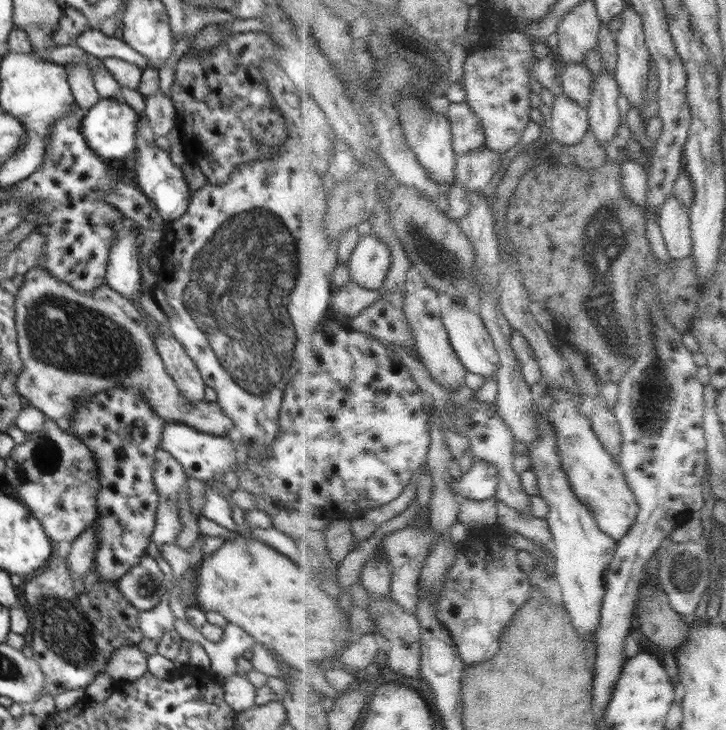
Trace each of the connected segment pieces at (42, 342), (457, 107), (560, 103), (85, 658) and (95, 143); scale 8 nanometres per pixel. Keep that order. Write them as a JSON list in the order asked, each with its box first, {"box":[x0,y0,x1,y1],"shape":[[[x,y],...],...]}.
[{"box":[15,268,234,436],"shape":[[[31,268],[16,293],[15,320],[19,356],[24,366],[17,376],[17,392],[20,397],[28,400],[30,406],[39,408],[49,420],[70,434],[73,432],[71,423],[80,406],[92,401],[96,394],[116,388],[137,391],[152,411],[166,423],[183,423],[212,436],[224,436],[234,428],[216,401],[192,402],[181,394],[177,383],[166,371],[155,342],[146,331],[148,320],[142,310],[124,295],[112,290],[106,282],[90,293],[83,293],[54,278],[44,268]]]},{"box":[448,102,487,155],"shape":[[[453,102],[448,114],[455,132],[455,150],[464,155],[487,144],[487,134],[482,119],[468,102]]]},{"box":[551,95,591,144],"shape":[[[570,95],[555,96],[551,129],[555,141],[576,144],[591,130],[591,112]]]},{"box":[23,547,145,696],"shape":[[[57,547],[48,559],[46,568],[32,580],[24,583],[23,590],[26,604],[30,608],[28,613],[34,622],[34,632],[32,632],[34,640],[31,646],[33,657],[38,661],[46,677],[43,694],[50,693],[57,696],[66,690],[87,687],[99,673],[104,672],[104,666],[114,650],[118,650],[120,646],[137,645],[145,638],[138,626],[141,611],[120,592],[119,581],[108,583],[100,579],[94,566],[82,579],[72,579],[68,571],[68,561],[58,553]]]},{"box":[80,97,139,161],"shape":[[[121,97],[101,98],[85,113],[80,132],[82,132],[88,148],[103,160],[111,161],[123,159],[134,153],[138,140],[138,128],[139,115]]]}]

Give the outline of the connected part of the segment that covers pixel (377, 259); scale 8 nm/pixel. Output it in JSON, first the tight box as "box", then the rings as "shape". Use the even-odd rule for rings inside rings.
{"box":[350,232,394,290],"shape":[[[376,232],[361,237],[350,261],[353,280],[374,290],[382,290],[394,264],[392,245]]]}

